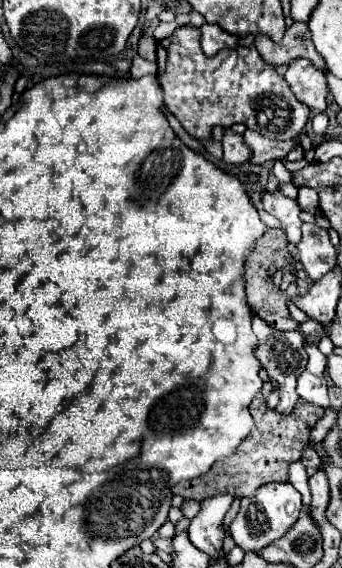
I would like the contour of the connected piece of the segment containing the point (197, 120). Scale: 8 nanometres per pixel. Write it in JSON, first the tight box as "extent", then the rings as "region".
{"extent":[156,26,310,140],"region":[[[182,26],[158,42],[156,62],[164,104],[194,138],[208,138],[212,126],[232,126],[236,122],[246,124],[250,130],[276,136],[278,140],[294,140],[304,132],[310,108],[296,100],[286,80],[262,62],[252,46],[228,48],[208,58],[200,48],[200,30]]]}

